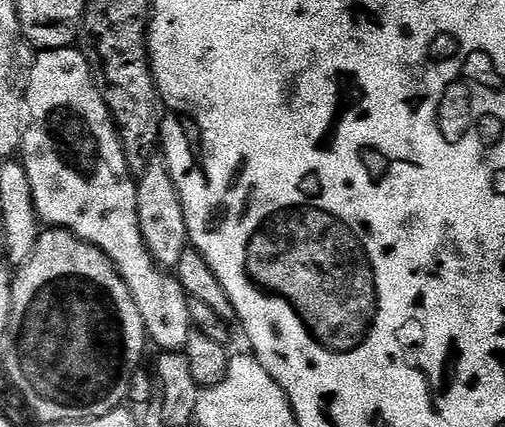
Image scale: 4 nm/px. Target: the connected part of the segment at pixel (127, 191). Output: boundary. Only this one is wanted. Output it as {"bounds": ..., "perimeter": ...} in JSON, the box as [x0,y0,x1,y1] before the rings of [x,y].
{"bounds":[22,47,194,351],"perimeter":[[[69,47],[67,49],[45,49],[35,54],[32,70],[28,72],[28,130],[24,133],[24,144],[22,146],[22,164],[30,181],[30,191],[33,192],[33,204],[36,214],[45,226],[57,229],[69,229],[75,237],[81,237],[86,243],[98,247],[116,265],[116,270],[122,275],[126,287],[130,287],[130,295],[134,295],[134,303],[138,303],[138,315],[142,315],[144,332],[157,345],[160,351],[182,351],[188,342],[188,336],[194,332],[192,316],[190,315],[190,300],[188,293],[182,287],[182,283],[171,272],[165,271],[157,265],[146,243],[142,239],[142,231],[138,223],[138,195],[136,194],[137,178],[128,171],[128,163],[124,154],[124,144],[120,141],[120,132],[116,129],[116,123],[112,120],[112,113],[100,93],[100,85],[94,76],[87,57],[79,48]]]}

